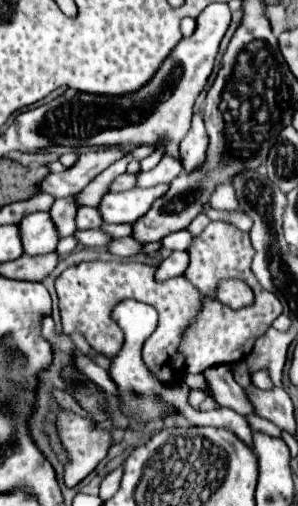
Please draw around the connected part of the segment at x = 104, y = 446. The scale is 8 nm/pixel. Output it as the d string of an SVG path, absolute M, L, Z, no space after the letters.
M68 410L58 414L60 438L70 454L70 464L64 472L66 486L78 484L86 478L98 462L108 454L110 434L102 428L96 428L90 420L84 420Z

